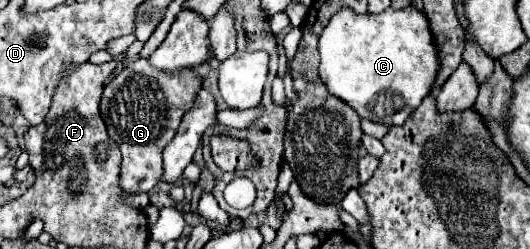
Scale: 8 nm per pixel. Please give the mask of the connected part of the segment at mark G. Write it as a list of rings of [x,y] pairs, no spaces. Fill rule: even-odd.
[[[148,60],[126,64],[126,68],[106,84],[100,112],[108,134],[122,150],[120,180],[126,192],[150,192],[162,180],[162,152],[176,134],[184,112],[192,108],[192,100],[200,88],[202,82],[194,72],[188,70],[180,76],[168,76],[168,72],[156,72]]]

